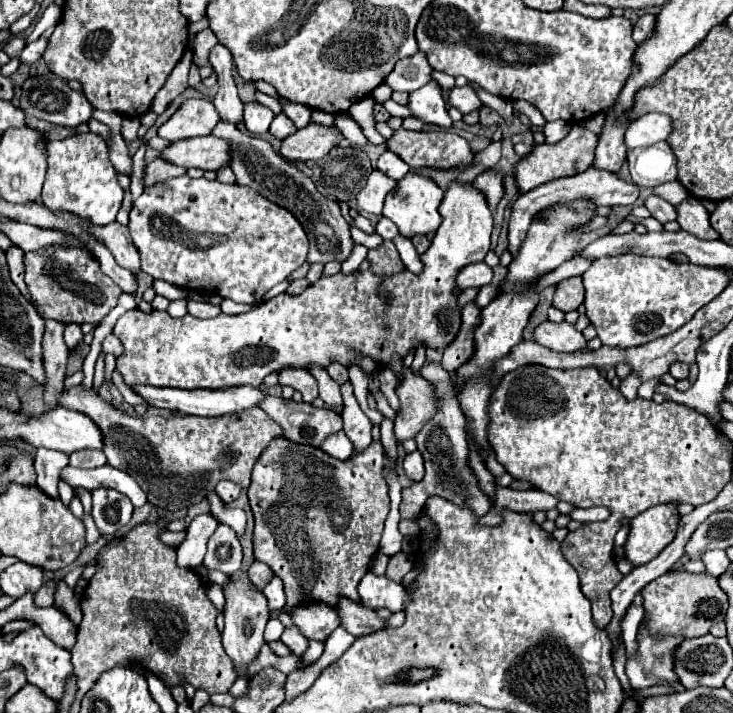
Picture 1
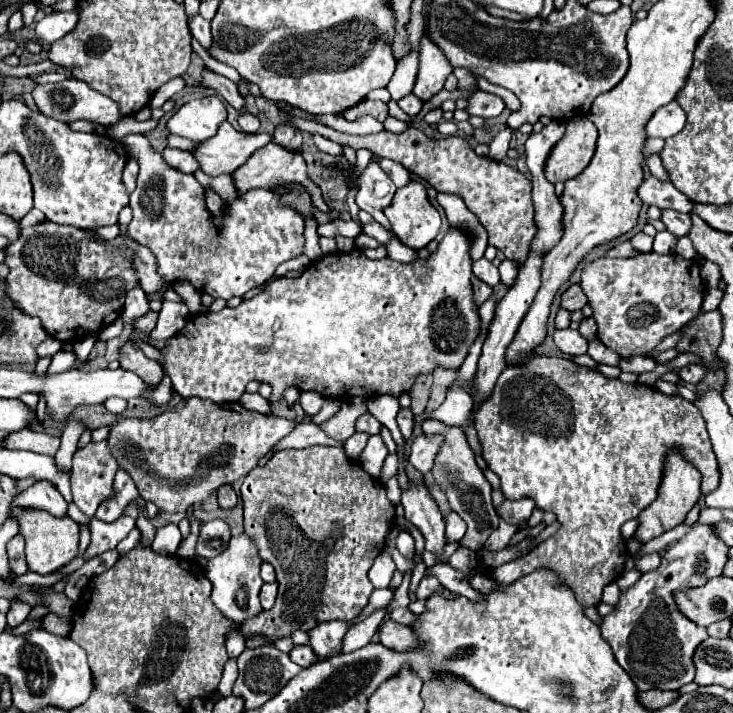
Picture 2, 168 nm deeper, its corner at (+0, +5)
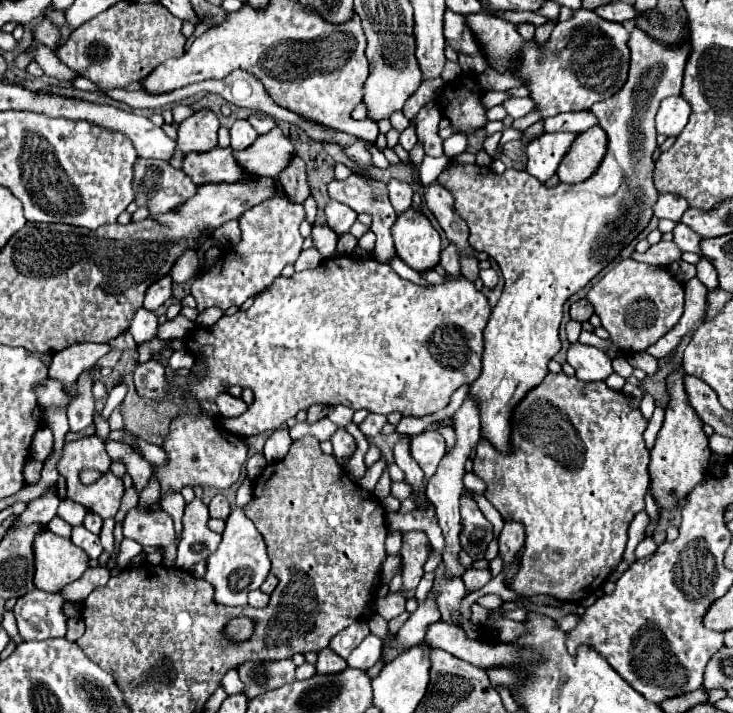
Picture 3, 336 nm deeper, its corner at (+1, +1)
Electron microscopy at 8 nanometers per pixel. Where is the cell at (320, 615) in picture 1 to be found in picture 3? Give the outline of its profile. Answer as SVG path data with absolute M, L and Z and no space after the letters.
M329 648L321 650L319 654L319 660L317 660L317 674L321 676L333 676L333 674L339 674L347 668L345 660L341 656L337 656L335 652L331 652Z

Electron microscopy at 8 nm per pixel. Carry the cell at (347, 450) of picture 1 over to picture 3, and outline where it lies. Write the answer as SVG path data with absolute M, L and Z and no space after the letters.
M245 478L241 488L237 490L235 510L227 518L223 538L221 538L217 550L207 558L205 580L211 582L211 586L215 588L215 602L225 604L225 606L245 606L247 594L251 590L257 590L265 582L265 578L269 576L269 570L271 570L271 562L269 562L261 534L255 528L255 524L243 514L243 506L251 500L251 492L253 492L253 482L249 478Z

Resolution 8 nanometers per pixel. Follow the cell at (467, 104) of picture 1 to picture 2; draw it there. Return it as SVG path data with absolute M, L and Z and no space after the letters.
M476 90L470 94L470 98L466 100L466 112L480 116L480 118L496 118L500 116L500 112L504 110L504 102L500 96L484 92L484 90Z

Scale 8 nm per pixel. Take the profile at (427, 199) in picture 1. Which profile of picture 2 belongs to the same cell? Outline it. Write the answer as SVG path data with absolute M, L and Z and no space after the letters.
M414 180L396 190L384 214L398 240L412 250L424 248L440 230L440 214L430 204L426 186Z

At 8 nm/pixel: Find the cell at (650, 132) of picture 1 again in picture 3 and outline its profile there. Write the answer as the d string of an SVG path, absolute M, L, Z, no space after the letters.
M669 96L661 102L657 112L657 132L665 136L679 136L679 132L685 128L691 114L691 106L685 102L683 96Z

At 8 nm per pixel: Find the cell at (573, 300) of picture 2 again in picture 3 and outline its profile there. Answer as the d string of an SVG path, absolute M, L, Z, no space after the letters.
M581 300L581 302L575 302L571 306L571 320L577 320L577 322L585 322L593 316L593 306L589 300Z

